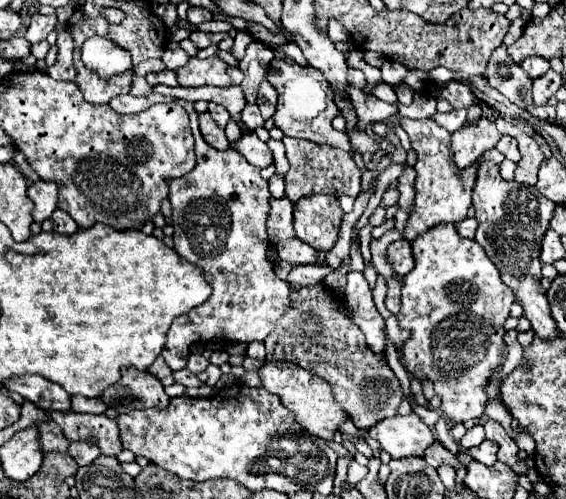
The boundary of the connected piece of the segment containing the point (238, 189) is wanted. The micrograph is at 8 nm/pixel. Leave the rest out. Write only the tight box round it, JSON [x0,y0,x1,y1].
[161,101,291,371]

